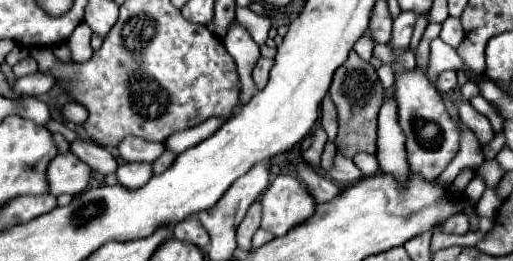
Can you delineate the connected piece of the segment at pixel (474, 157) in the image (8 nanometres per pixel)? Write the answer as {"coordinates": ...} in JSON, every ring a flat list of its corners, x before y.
{"coordinates":[[461,125,459,129,461,129,461,149,455,155,455,159,447,165,447,169,439,175,439,181,443,181,443,183,451,183,461,169,465,169,465,167,477,169,485,161,477,135,465,125]]}

